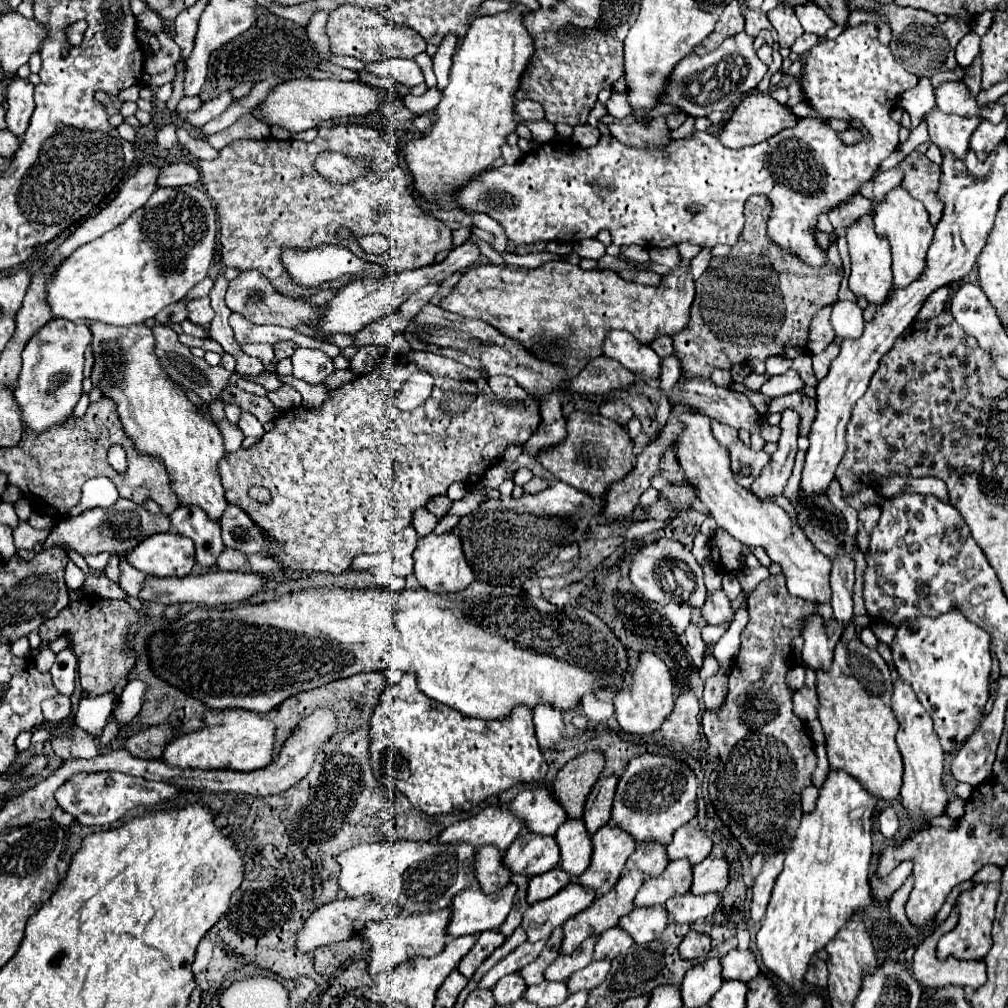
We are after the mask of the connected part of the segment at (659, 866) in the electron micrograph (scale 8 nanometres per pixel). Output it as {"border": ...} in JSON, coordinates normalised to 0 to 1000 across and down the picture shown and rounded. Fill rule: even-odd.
{"border":[[[647,833],[641,837],[633,837],[629,847],[621,855],[621,861],[623,863],[635,863],[641,869],[655,869],[659,865],[659,861],[663,859],[663,855],[665,853],[661,849],[661,839]]]}

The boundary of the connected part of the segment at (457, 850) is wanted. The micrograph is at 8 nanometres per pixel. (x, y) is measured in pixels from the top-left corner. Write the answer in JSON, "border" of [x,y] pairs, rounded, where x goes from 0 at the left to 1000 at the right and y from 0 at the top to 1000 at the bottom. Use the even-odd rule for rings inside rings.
{"border":[[[371,835],[351,839],[335,849],[339,859],[337,881],[343,889],[369,887],[381,895],[395,895],[405,905],[431,905],[448,897],[448,891],[470,877],[470,849],[474,841],[462,835]]]}

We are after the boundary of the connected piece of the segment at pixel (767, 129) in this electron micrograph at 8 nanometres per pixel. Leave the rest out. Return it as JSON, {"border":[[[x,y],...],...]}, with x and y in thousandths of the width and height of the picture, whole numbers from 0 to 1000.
{"border":[[[750,91],[750,93],[742,93],[726,111],[724,119],[718,123],[718,127],[712,131],[714,141],[720,147],[740,147],[740,145],[748,145],[756,139],[762,139],[764,135],[772,133],[778,127],[784,127],[792,121],[792,117],[782,109],[782,105],[772,103],[770,99],[766,99],[762,93]]]}

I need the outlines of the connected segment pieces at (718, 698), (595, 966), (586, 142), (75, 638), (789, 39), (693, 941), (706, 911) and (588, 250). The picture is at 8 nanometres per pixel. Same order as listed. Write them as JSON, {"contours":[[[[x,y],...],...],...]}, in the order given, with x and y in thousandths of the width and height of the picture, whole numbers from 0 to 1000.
{"contours":[[[[714,663],[710,671],[706,671],[698,677],[698,700],[702,704],[714,702],[722,688],[720,685],[722,685],[722,671],[718,671],[718,665]]],[[[587,952],[581,960],[569,964],[569,968],[565,968],[565,972],[562,974],[563,982],[565,984],[587,982],[587,980],[591,980],[593,976],[599,974],[603,962],[605,962],[605,954],[601,954],[601,952]]],[[[575,123],[575,125],[569,125],[569,133],[567,133],[567,141],[577,145],[577,147],[585,147],[593,141],[593,127],[591,125],[585,125],[585,123]]],[[[95,589],[87,593],[69,597],[56,613],[46,615],[40,623],[40,631],[46,637],[56,635],[58,631],[67,631],[69,641],[77,653],[79,679],[85,687],[97,690],[113,685],[133,661],[133,653],[121,643],[125,639],[125,629],[137,625],[137,607],[123,595],[103,595]]],[[[776,4],[762,12],[762,20],[768,26],[768,30],[772,32],[772,44],[776,48],[784,48],[788,44],[788,40],[792,36],[796,36],[796,32],[798,32],[790,14],[788,14],[788,10],[780,8]]],[[[683,925],[675,937],[675,948],[679,952],[698,950],[702,944],[704,944],[704,929],[700,929],[700,927]]],[[[681,885],[677,889],[665,891],[659,899],[665,907],[665,915],[685,917],[685,915],[698,913],[700,909],[704,909],[712,897],[714,897],[714,887],[710,887],[710,885],[696,887],[696,889]]],[[[585,236],[585,238],[579,238],[579,240],[573,240],[569,242],[569,250],[577,256],[589,256],[589,258],[595,258],[601,250],[601,246],[591,238],[591,236]]]]}

